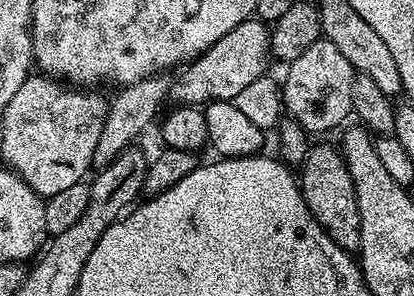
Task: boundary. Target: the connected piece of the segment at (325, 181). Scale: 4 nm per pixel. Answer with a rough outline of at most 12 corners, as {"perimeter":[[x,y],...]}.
{"perimeter":[[309,146],[302,197],[343,251],[359,252],[362,221],[343,150]]}

